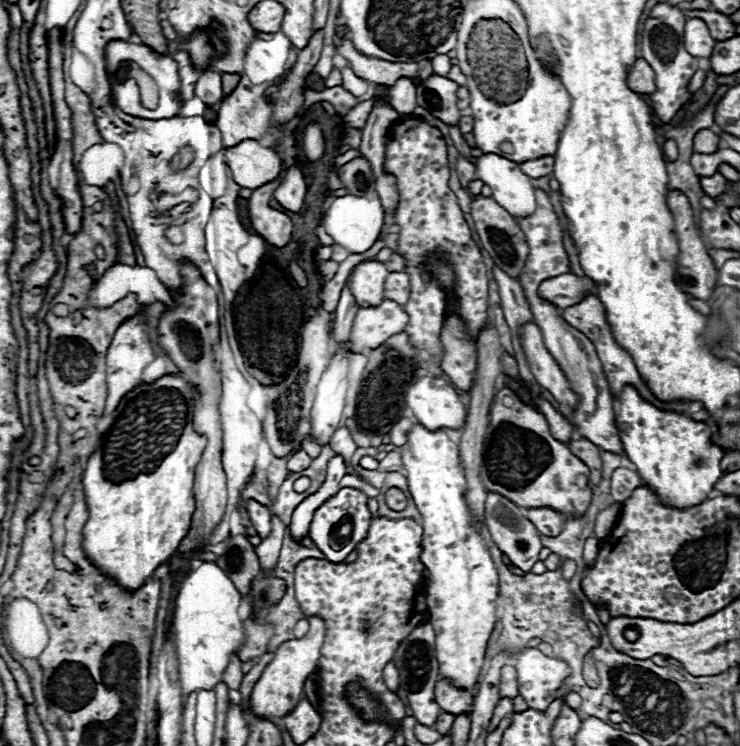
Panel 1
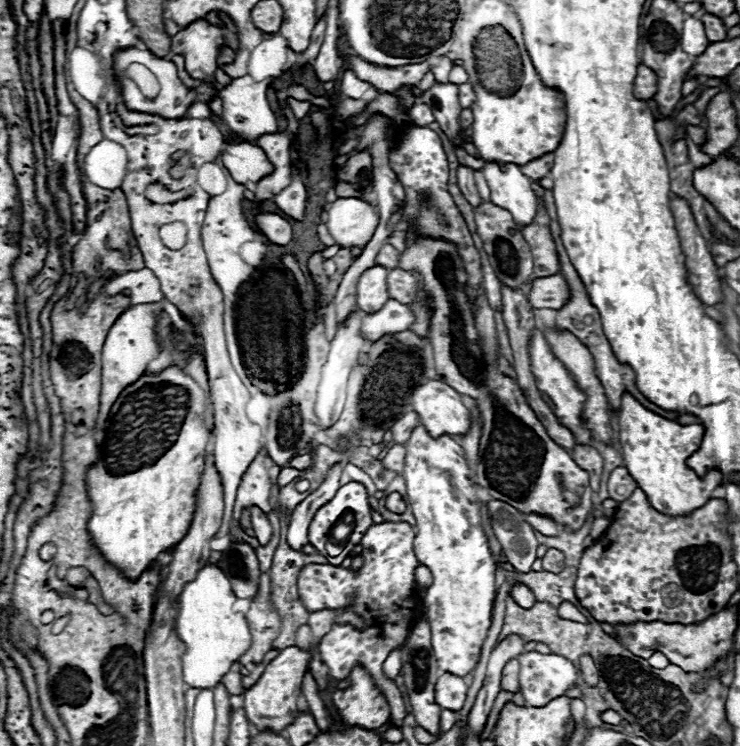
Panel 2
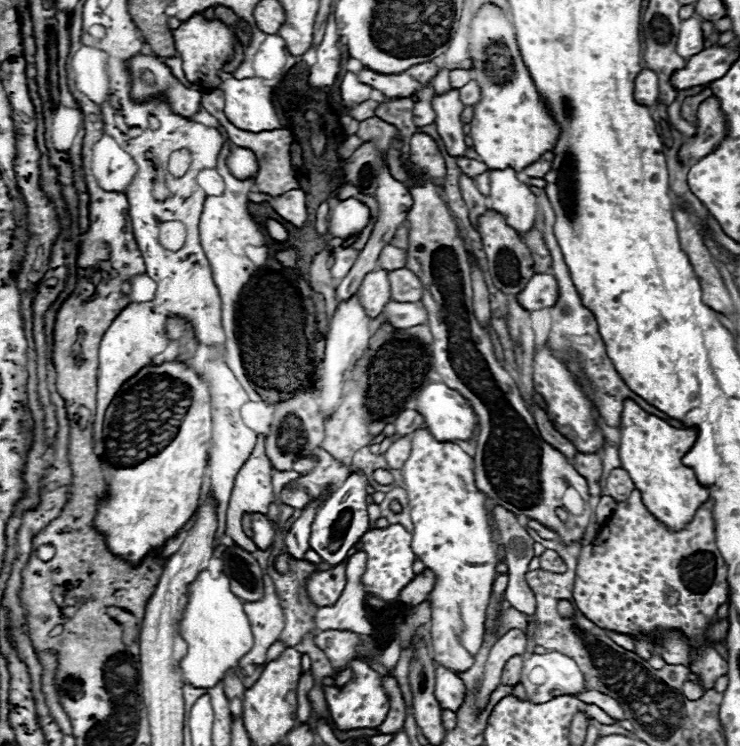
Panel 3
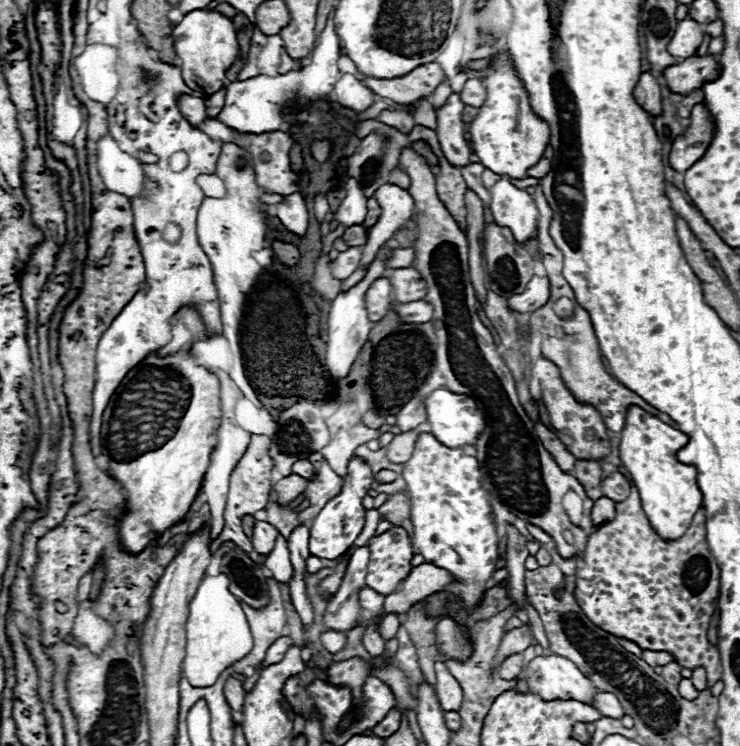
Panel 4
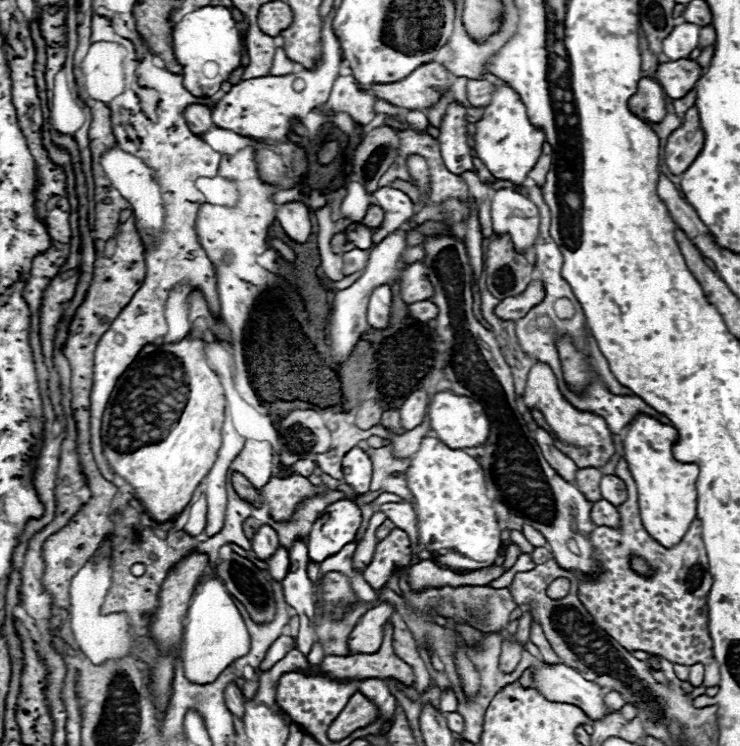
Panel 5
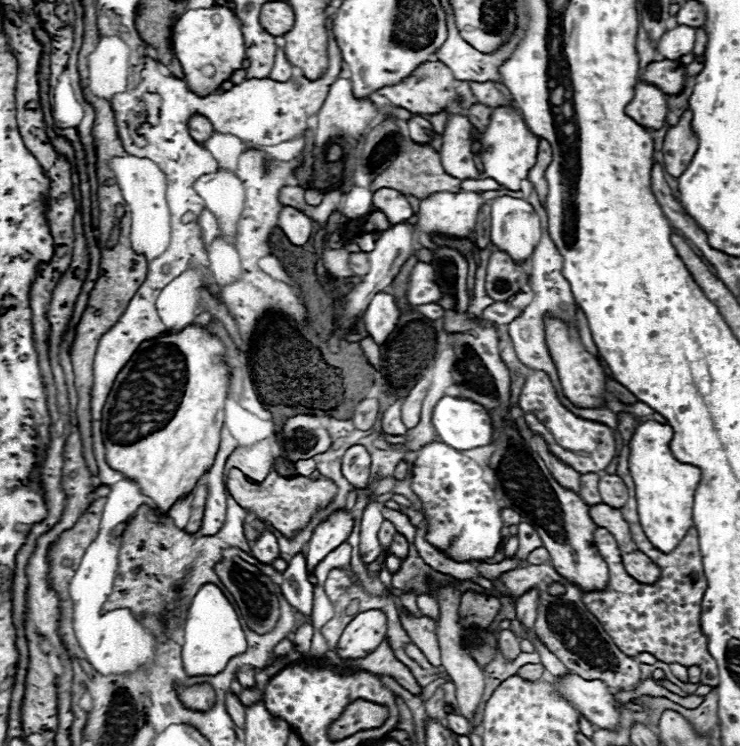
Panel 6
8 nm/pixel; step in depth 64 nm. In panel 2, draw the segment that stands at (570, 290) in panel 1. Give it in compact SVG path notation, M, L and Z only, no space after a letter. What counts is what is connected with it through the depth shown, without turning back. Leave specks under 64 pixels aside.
M554 274L534 280L532 290L526 296L534 308L560 310L570 300L570 288L562 274Z

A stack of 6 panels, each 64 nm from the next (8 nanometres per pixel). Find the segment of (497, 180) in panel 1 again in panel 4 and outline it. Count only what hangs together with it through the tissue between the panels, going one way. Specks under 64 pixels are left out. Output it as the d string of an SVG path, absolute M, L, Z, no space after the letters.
M500 176L490 188L490 210L496 224L510 228L518 242L526 242L536 234L536 202L526 190L516 188L508 176Z

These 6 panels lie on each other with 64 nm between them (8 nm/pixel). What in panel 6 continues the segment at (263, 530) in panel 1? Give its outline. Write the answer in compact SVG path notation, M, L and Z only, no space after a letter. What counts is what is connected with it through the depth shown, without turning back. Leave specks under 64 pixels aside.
M264 530L252 544L252 556L262 564L272 564L272 560L278 558L278 554L278 540L270 530Z

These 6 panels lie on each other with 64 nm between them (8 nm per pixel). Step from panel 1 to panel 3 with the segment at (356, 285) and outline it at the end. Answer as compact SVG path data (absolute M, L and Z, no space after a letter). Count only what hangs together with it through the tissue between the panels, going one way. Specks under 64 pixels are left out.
M372 270L364 276L360 288L358 288L358 298L362 302L362 308L370 318L376 318L386 302L390 302L390 284L388 284L388 274L386 270Z

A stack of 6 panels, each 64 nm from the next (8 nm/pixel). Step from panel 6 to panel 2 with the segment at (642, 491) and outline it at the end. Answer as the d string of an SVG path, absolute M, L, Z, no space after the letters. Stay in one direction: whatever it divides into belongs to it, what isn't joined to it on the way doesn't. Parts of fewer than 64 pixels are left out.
M622 394L620 404L620 444L622 456L628 472L638 482L638 486L646 492L650 504L670 516L686 516L698 506L706 504L712 496L712 490L720 486L722 474L718 470L706 472L706 476L698 476L688 464L686 458L694 454L704 438L706 428L702 424L682 426L676 420L658 416L656 412L644 408L632 394Z

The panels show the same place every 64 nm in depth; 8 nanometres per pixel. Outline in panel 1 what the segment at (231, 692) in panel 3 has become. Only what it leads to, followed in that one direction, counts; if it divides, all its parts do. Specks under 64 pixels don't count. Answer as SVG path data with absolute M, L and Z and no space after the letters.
M232 654L230 656L230 664L228 664L228 668L224 670L224 676L222 676L222 682L226 682L228 688L234 688L234 690L240 688L242 678L244 678L244 672L242 672L240 666L242 666L240 658L236 654Z

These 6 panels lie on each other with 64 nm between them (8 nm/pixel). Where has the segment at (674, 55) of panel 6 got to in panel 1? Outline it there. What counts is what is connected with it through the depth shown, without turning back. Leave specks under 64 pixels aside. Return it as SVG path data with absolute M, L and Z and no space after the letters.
M688 18L684 28L684 48L688 54L694 54L694 58L710 58L712 50L716 46L716 40L710 36L710 30L704 20L700 18Z

